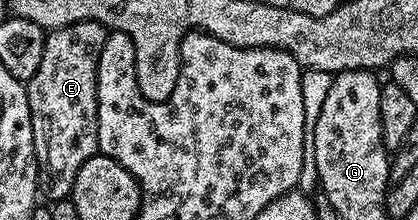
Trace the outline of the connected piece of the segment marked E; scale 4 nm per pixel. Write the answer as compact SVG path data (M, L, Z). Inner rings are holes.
M86 20L47 32L37 74L26 81L33 122L33 150L39 167L38 195L54 202L70 197L77 170L99 152L97 138L97 66L108 29Z

